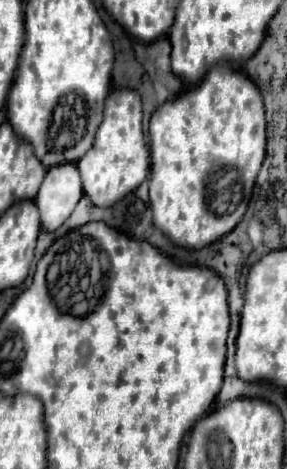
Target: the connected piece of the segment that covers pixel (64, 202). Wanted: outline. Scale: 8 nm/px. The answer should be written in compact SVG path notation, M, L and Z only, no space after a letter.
M61 164L47 170L35 204L41 214L41 226L55 232L83 198L83 186L75 164Z

